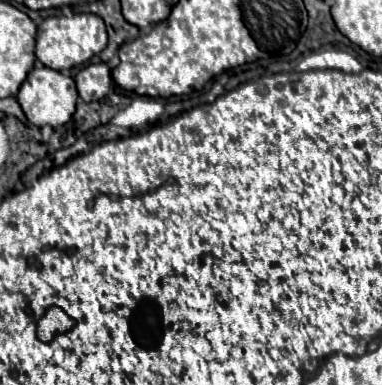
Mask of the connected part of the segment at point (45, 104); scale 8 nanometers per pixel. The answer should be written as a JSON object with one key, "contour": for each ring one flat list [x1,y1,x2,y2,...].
{"contour":[[37,66,29,72,27,80,23,82,19,94,17,94,17,102,23,108,27,120,41,128,41,126,63,126,71,120,73,112,75,112,75,104,77,104,77,90,75,90,75,82,71,76,45,68,45,66]]}

